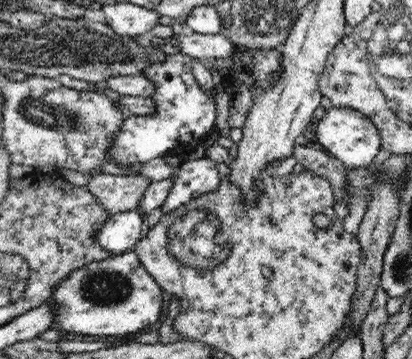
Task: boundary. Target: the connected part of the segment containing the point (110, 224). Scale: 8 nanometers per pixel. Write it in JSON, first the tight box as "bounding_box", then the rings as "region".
{"bounding_box":[94,208,144,255],"region":[[[137,208],[119,212],[111,215],[94,235],[106,251],[119,255],[133,251],[133,244],[142,237],[142,222],[144,218]]]}

